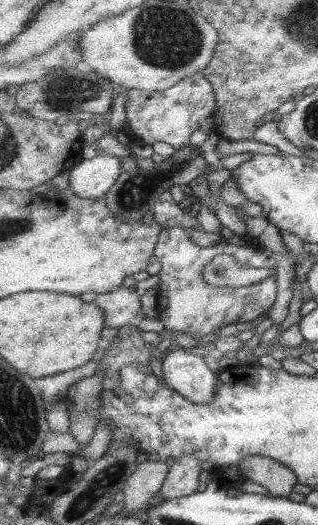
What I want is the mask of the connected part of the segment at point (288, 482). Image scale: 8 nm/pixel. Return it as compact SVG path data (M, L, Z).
M249 456L240 463L240 470L246 479L265 487L274 497L289 497L298 483L296 474L269 456Z

